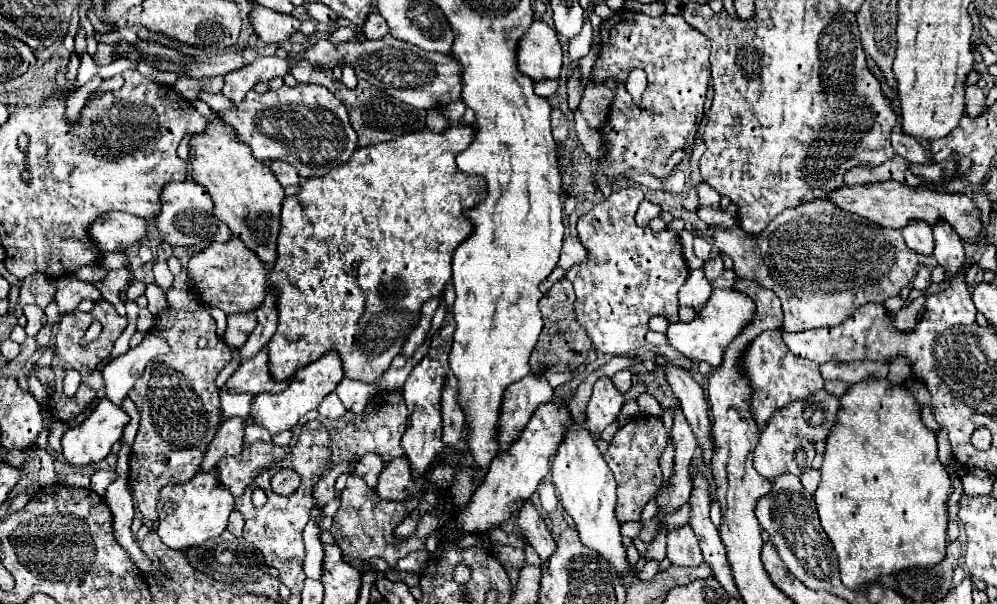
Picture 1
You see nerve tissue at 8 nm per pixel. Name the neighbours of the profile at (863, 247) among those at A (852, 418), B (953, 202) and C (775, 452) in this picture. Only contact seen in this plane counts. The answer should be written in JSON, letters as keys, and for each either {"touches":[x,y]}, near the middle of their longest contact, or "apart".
{"A":"apart","B":{"touches":[863,217]},"C":"apart"}

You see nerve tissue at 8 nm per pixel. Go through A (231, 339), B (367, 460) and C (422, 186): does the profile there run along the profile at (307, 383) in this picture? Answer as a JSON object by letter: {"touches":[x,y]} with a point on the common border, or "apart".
{"A":"apart","B":"apart","C":{"touches":[320,357]}}

